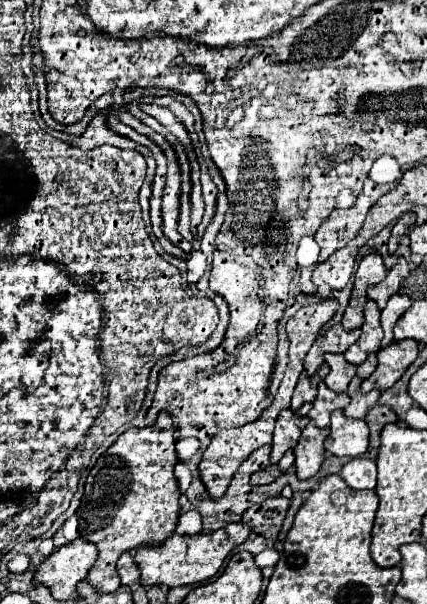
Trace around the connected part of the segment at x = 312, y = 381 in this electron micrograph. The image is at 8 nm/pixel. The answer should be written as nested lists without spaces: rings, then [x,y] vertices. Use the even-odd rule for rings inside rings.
[[[323,363],[321,369],[313,377],[309,377],[305,371],[301,373],[301,377],[297,381],[297,387],[293,391],[293,397],[291,397],[291,409],[293,411],[297,411],[303,403],[315,399],[315,395],[317,395],[317,383],[323,381],[323,377],[327,375],[327,371],[329,371],[329,365]]]

